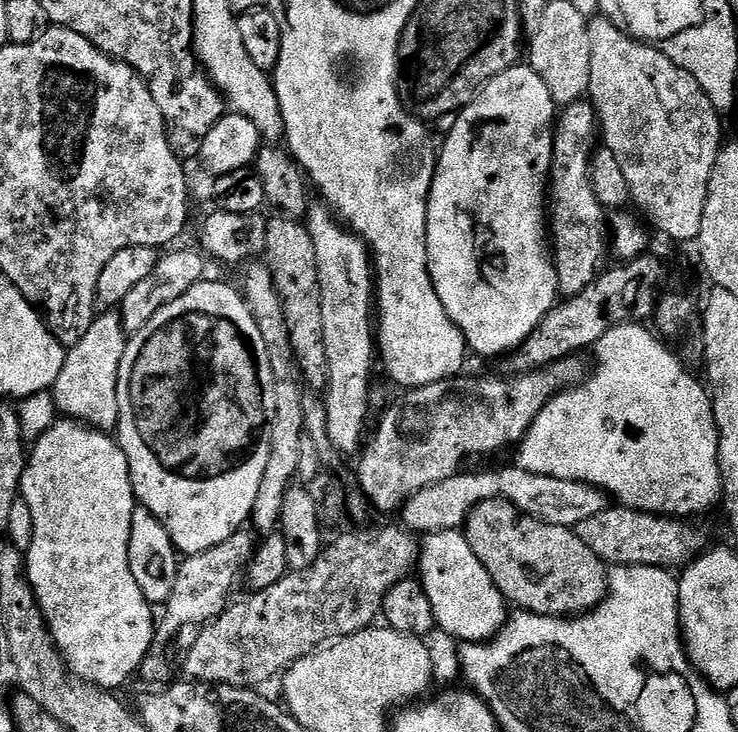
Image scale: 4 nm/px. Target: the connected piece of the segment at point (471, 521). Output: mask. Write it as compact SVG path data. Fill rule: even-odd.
M487 500L486 502L482 502L468 516L468 523L464 525L462 531L464 535L468 537L470 550L474 550L474 554L478 554L478 562L482 562L482 566L486 566L486 574L490 574L494 586L498 586L498 590L504 596L505 601L507 601L513 609L521 612L533 612L539 616L562 616L571 618L592 611L593 608L597 608L608 596L609 565L600 560L598 554L594 554L594 550L590 550L590 546L586 546L582 542L582 538L576 536L573 529L554 526L541 520L535 520L533 516L526 516L524 513L518 511L509 500Z

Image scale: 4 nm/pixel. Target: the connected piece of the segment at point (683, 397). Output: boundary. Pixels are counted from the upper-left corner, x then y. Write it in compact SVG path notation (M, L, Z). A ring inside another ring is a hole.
M640 322L620 324L610 330L596 343L596 373L589 375L583 384L559 392L538 414L538 418L530 426L527 436L520 441L519 467L530 470L530 474L544 474L550 478L560 478L570 482L590 484L593 488L612 496L613 501L619 502L623 507L633 508L639 512L653 512L656 516L670 516L673 518L696 518L703 512L708 512L712 507L719 505L722 500L722 485L720 482L720 463L718 462L718 442L720 435L716 429L716 419L712 413L712 397L705 385L700 384L680 365L680 360L667 348L665 341L658 338L655 331L647 332L645 325Z

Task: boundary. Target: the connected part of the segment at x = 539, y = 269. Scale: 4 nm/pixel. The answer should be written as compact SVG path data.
M517 66L514 68L507 68L502 74L498 74L491 80L488 85L476 95L475 100L472 100L461 108L458 115L451 121L452 129L448 132L448 137L445 138L444 144L442 140L442 147L438 152L438 159L436 162L436 173L432 179L432 189L428 195L428 229L426 230L426 242L428 243L428 273L434 282L434 290L438 294L438 298L442 298L442 306L446 306L446 314L450 314L452 321L458 325L462 330L467 347L472 348L480 356L500 356L511 354L520 347L521 344L527 342L530 334L534 334L534 330L538 326L538 322L542 322L542 318L552 308L555 308L558 303L558 293L560 287L558 286L558 278L556 277L556 261L550 251L549 241L546 239L546 189L550 184L550 173L552 171L552 138L554 135L554 125L558 119L558 105L552 101L550 90L546 90L546 82L542 82L542 78L538 78L538 74L531 66Z

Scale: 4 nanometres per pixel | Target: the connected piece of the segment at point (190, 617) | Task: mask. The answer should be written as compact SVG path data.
M241 530L230 534L230 538L226 538L226 542L218 542L218 546L210 546L210 550L202 550L193 556L185 555L180 560L178 566L178 578L174 582L174 590L170 594L168 601L162 605L164 617L159 617L156 625L156 639L152 642L152 649L146 654L146 658L140 663L138 673L139 679L153 680L153 685L164 686L173 679L172 676L172 660L168 657L168 647L172 644L172 639L179 634L183 628L195 629L197 626L209 624L212 620L217 620L225 608L230 603L228 595L232 592L232 587L236 584L236 579L241 579L242 573L248 567L248 561L251 560L253 554L256 553L258 547L258 536L255 531Z

